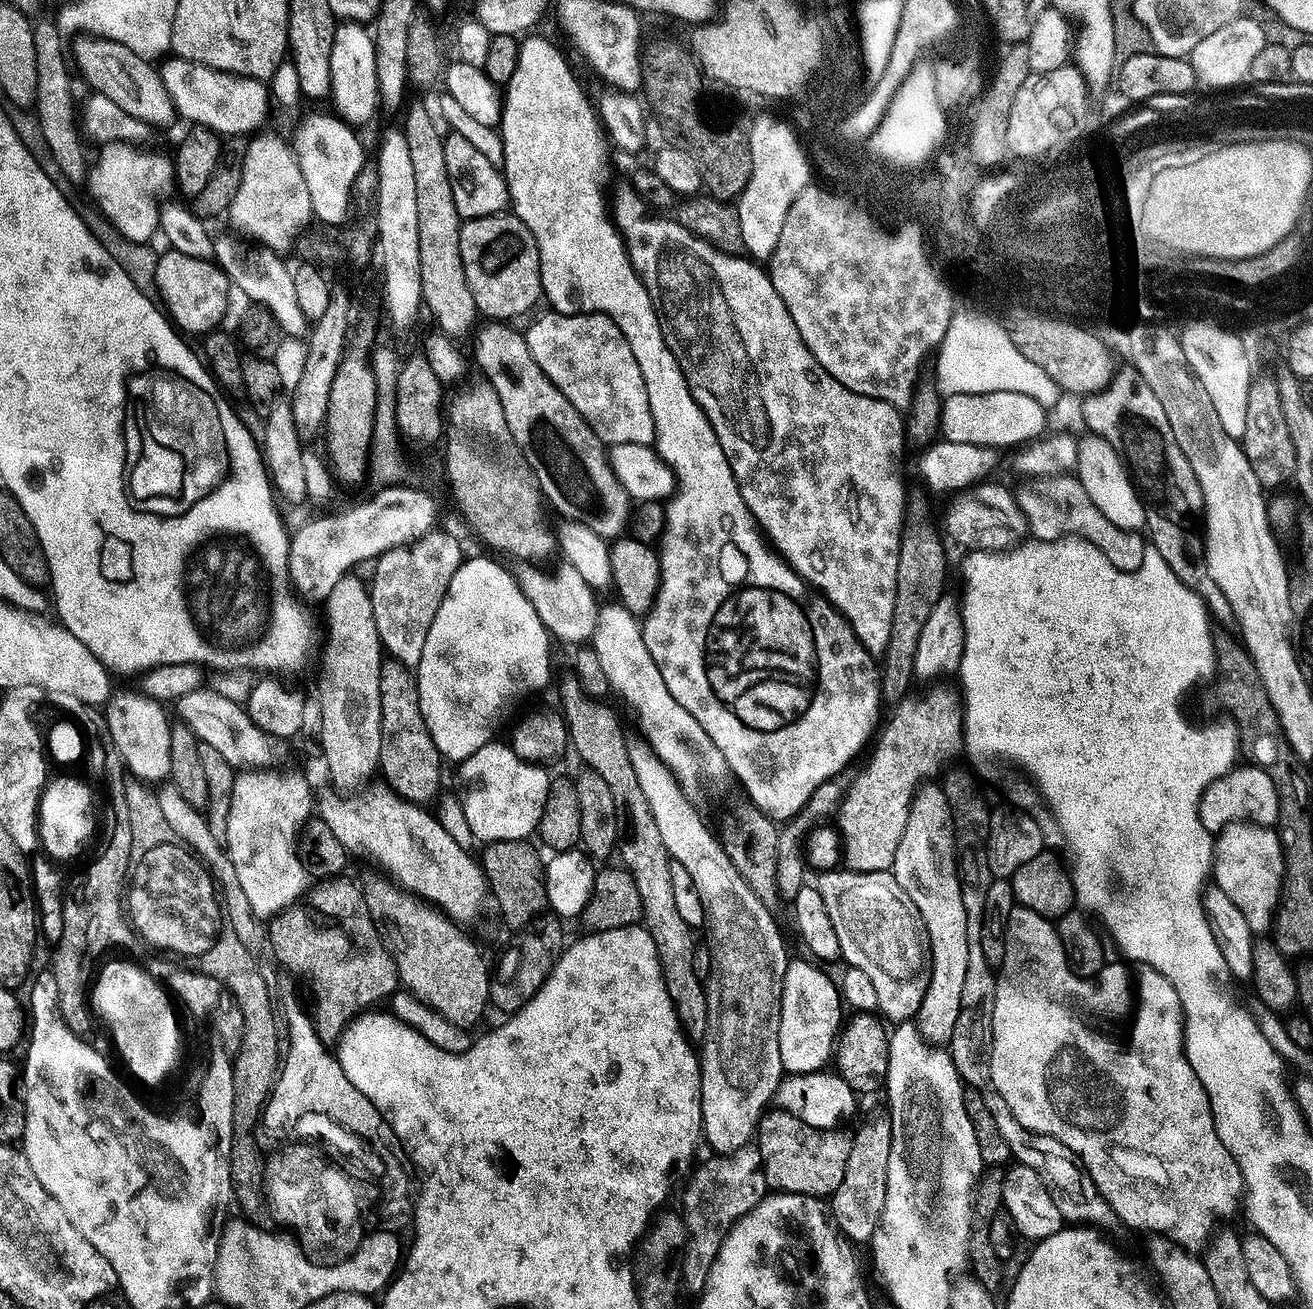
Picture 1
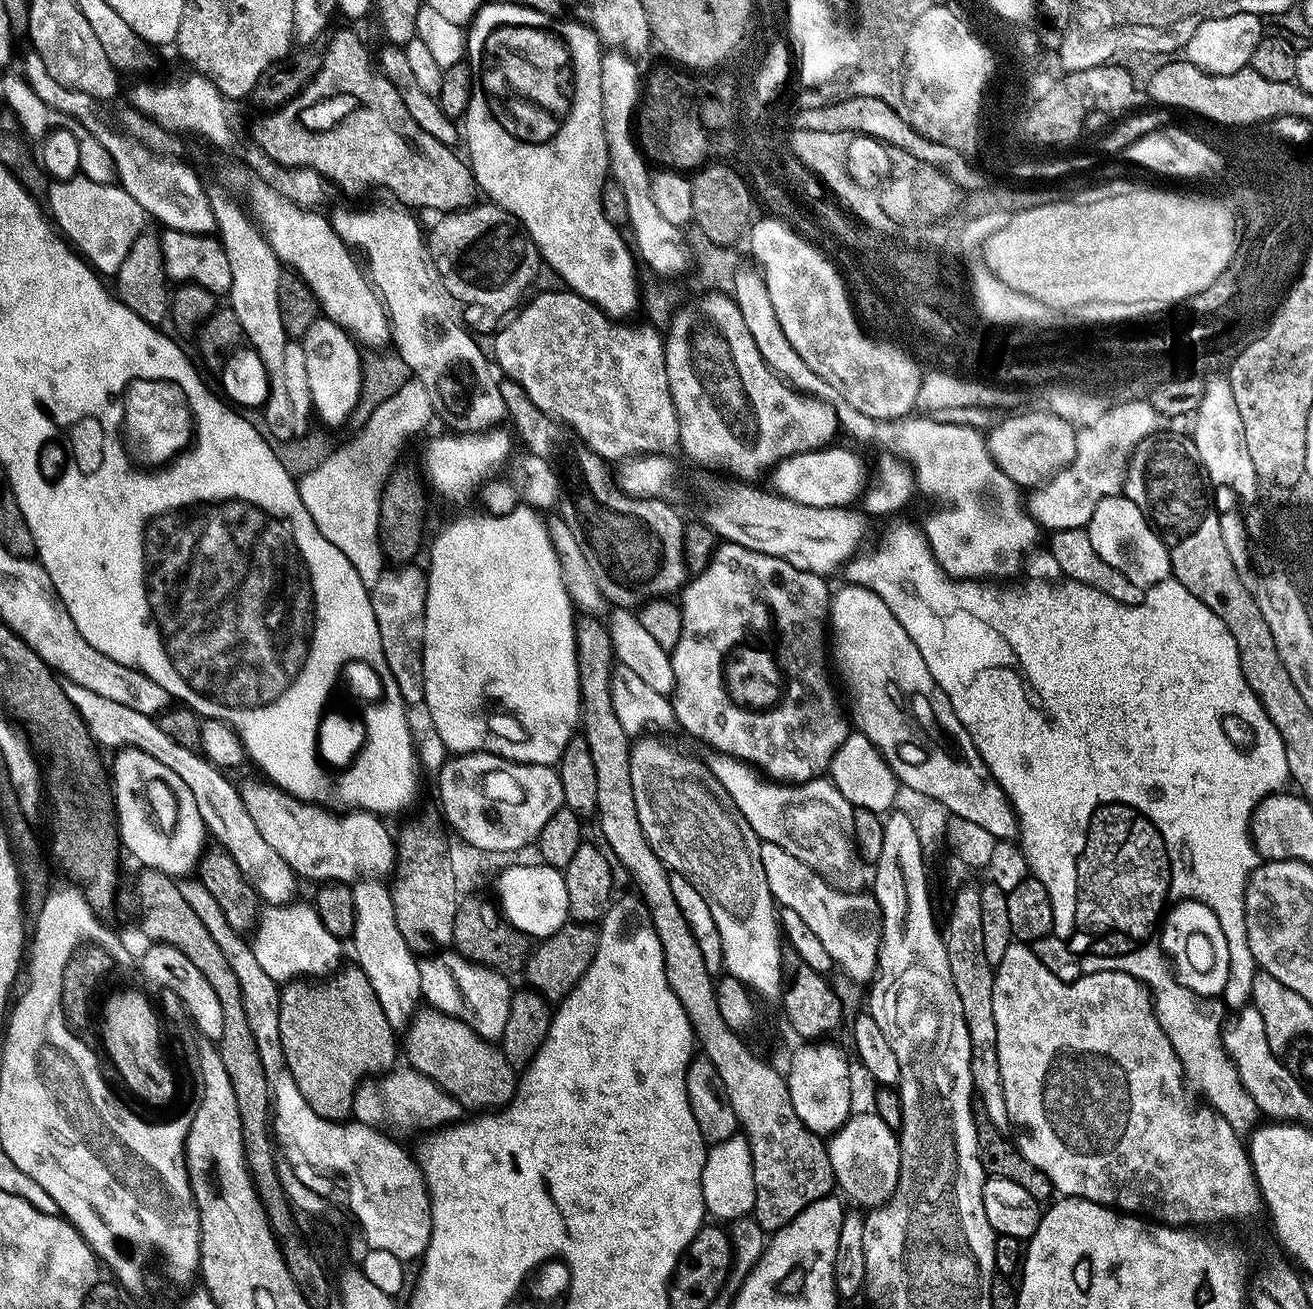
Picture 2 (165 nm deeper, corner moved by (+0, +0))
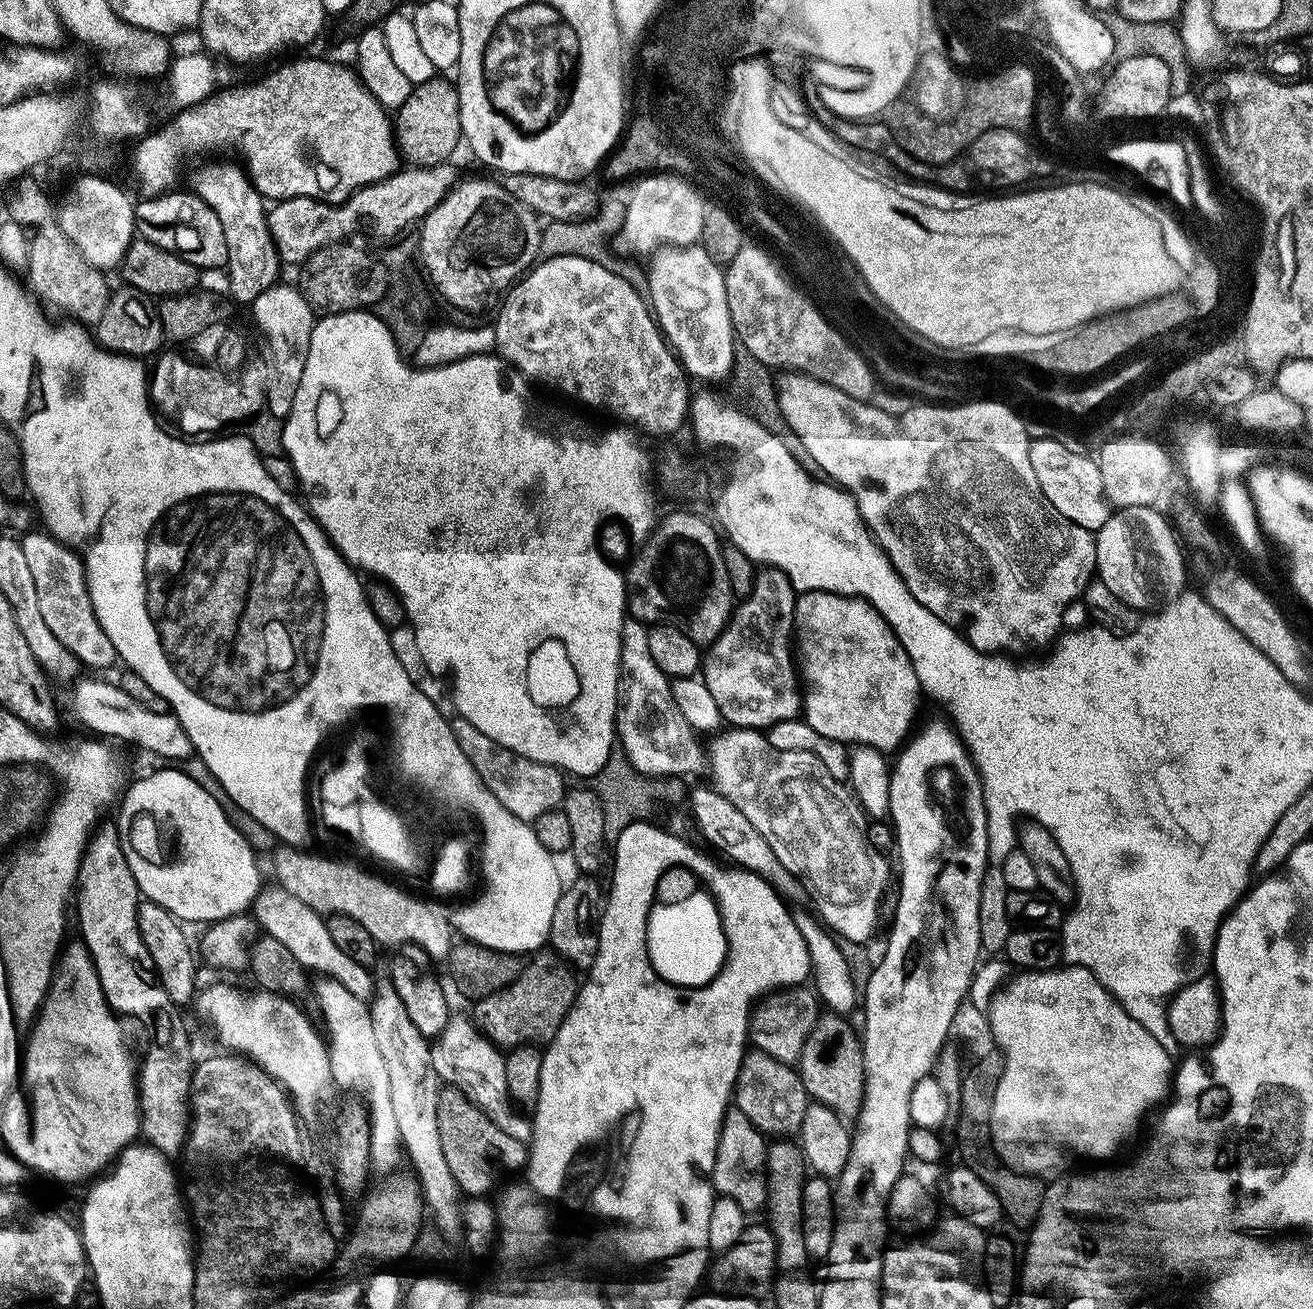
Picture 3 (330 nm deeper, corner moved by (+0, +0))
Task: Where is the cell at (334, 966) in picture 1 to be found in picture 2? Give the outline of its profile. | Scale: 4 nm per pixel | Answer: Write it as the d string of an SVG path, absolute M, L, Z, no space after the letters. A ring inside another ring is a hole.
M359 967L342 970L327 982L314 987L310 982L293 982L281 989L280 1038L285 1054L287 1071L295 1080L310 1108L328 1121L345 1123L352 1115L357 1090L369 1078L380 1078L397 1067L397 1029L390 1026L374 986L365 980Z

